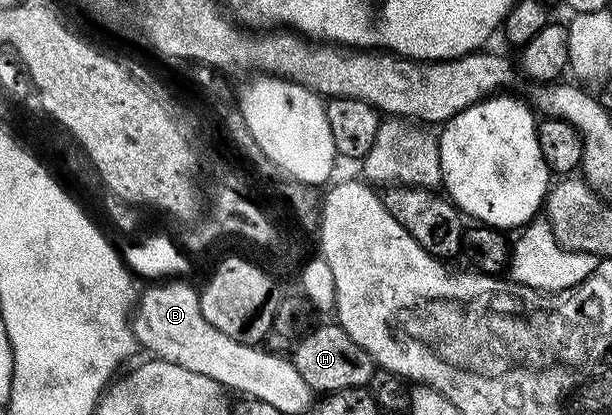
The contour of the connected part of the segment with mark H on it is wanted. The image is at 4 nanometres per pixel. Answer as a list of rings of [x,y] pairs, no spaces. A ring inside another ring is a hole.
[[[317,326],[303,334],[292,350],[296,372],[300,372],[310,389],[315,392],[333,392],[357,386],[369,387],[370,378],[376,369],[372,356],[368,356],[368,352],[364,352],[364,348],[360,348],[360,344],[356,344],[356,340],[352,340],[352,336],[348,336],[342,326]]]

